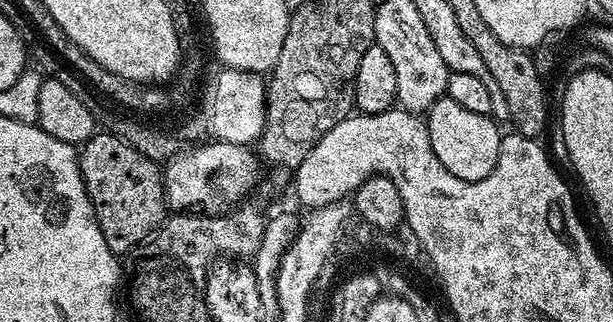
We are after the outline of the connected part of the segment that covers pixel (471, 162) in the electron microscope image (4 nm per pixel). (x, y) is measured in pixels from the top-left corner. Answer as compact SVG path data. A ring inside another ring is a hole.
M443 97L427 112L427 125L431 136L431 148L439 156L439 164L463 180L483 180L495 168L499 156L502 131L497 131L498 123L488 114L470 112L455 104L455 100Z

